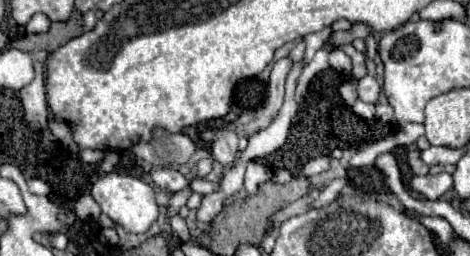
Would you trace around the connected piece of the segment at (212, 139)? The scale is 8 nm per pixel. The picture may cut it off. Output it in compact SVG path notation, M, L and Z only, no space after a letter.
M206 130L202 132L202 140L210 144L214 160L218 160L222 166L230 168L238 156L238 136L226 130Z

